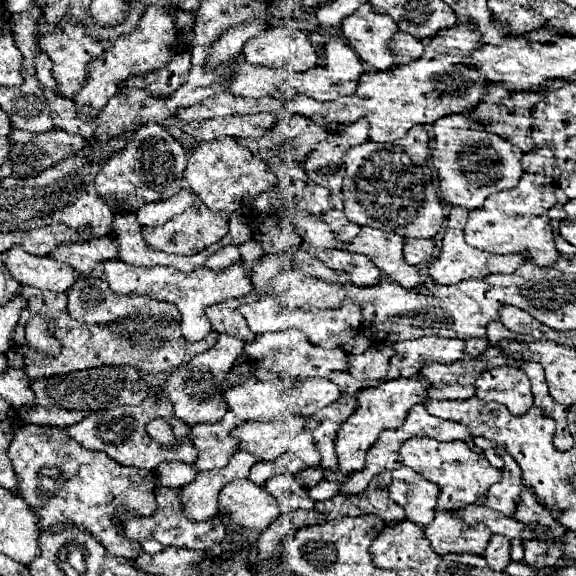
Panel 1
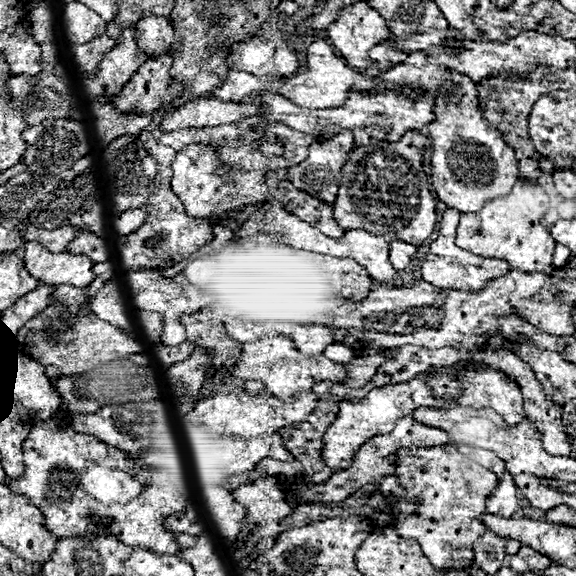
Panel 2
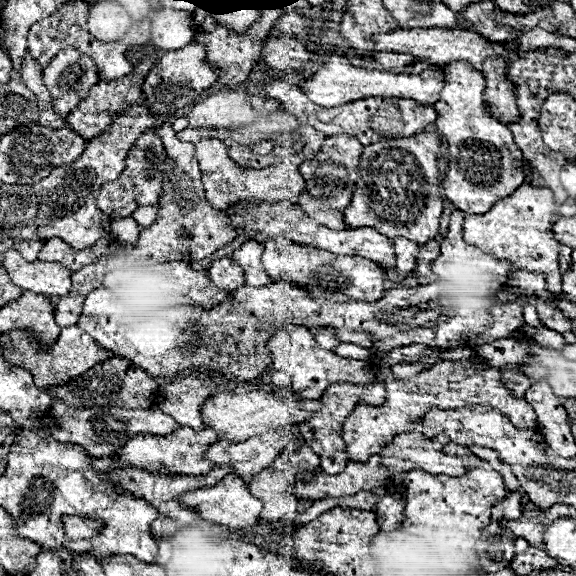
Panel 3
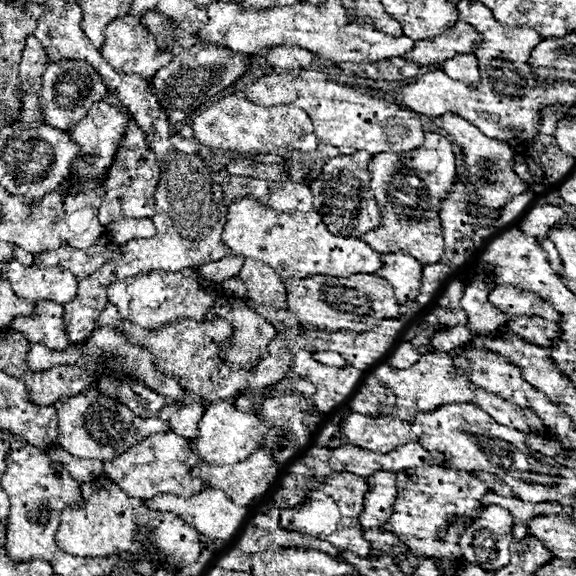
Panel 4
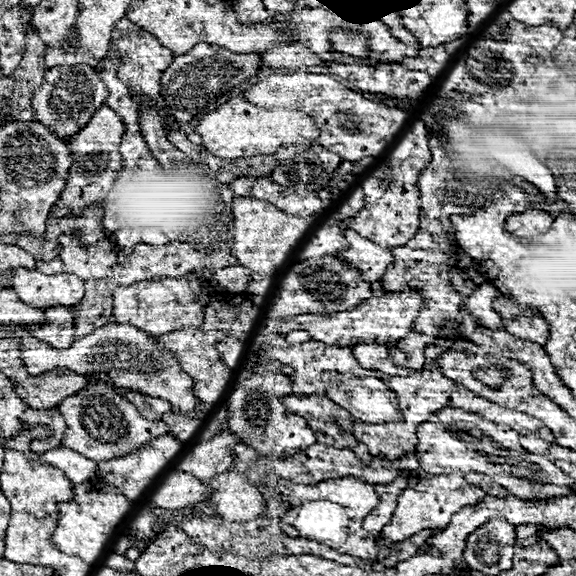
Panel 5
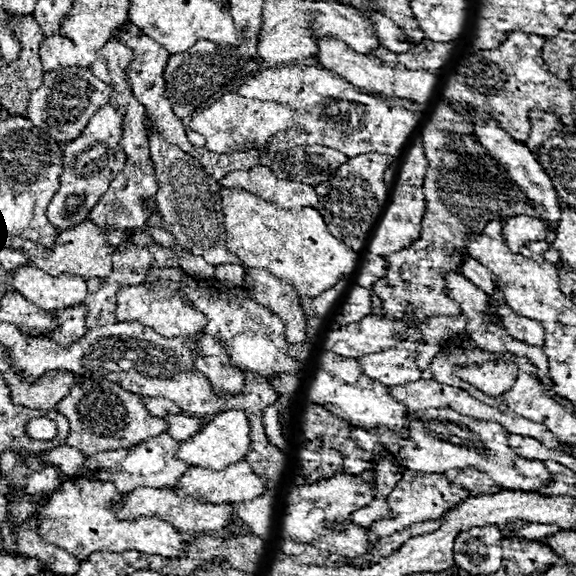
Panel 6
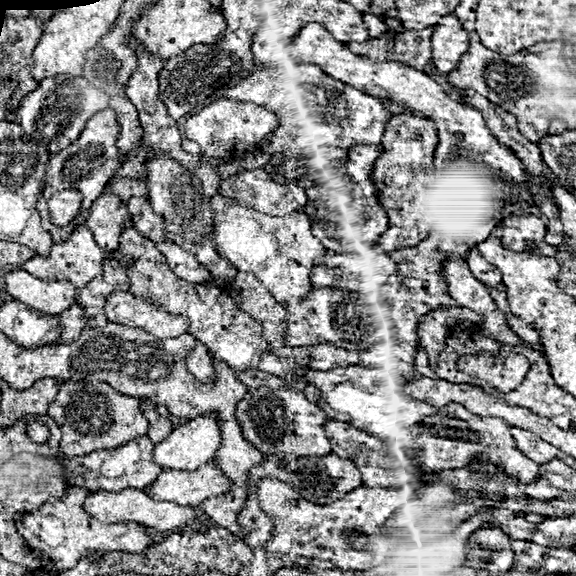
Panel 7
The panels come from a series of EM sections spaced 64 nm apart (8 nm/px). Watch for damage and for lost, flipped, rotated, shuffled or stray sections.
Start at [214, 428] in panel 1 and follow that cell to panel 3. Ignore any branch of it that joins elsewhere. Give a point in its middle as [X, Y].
[184, 452]

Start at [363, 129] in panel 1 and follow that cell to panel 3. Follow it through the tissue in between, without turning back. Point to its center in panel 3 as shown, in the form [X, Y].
[332, 174]

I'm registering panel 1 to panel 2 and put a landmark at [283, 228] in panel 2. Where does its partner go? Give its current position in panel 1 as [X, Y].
[296, 224]

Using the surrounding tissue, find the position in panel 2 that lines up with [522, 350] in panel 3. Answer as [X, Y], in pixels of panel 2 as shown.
[514, 353]

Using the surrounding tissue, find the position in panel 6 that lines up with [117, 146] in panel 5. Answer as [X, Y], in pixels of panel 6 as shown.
[116, 141]

